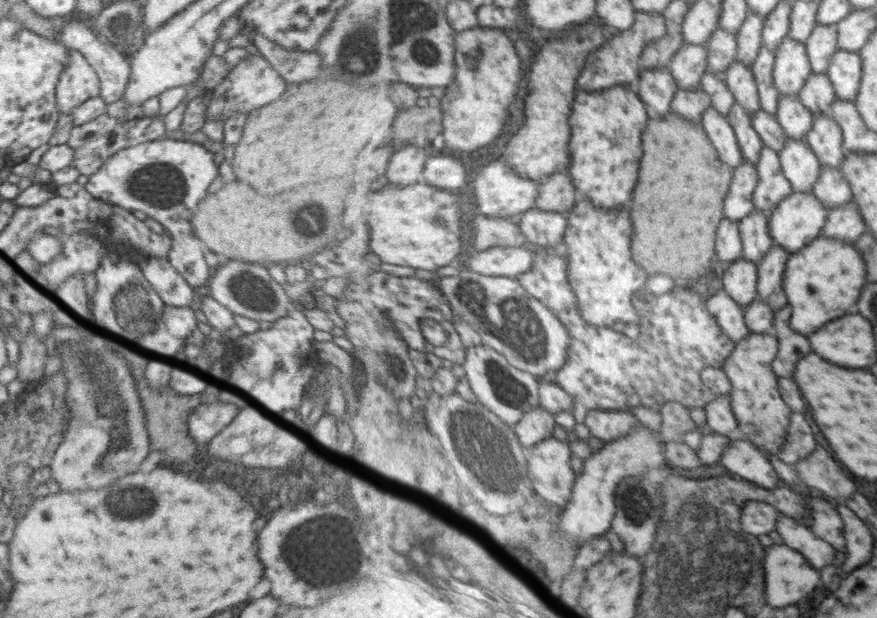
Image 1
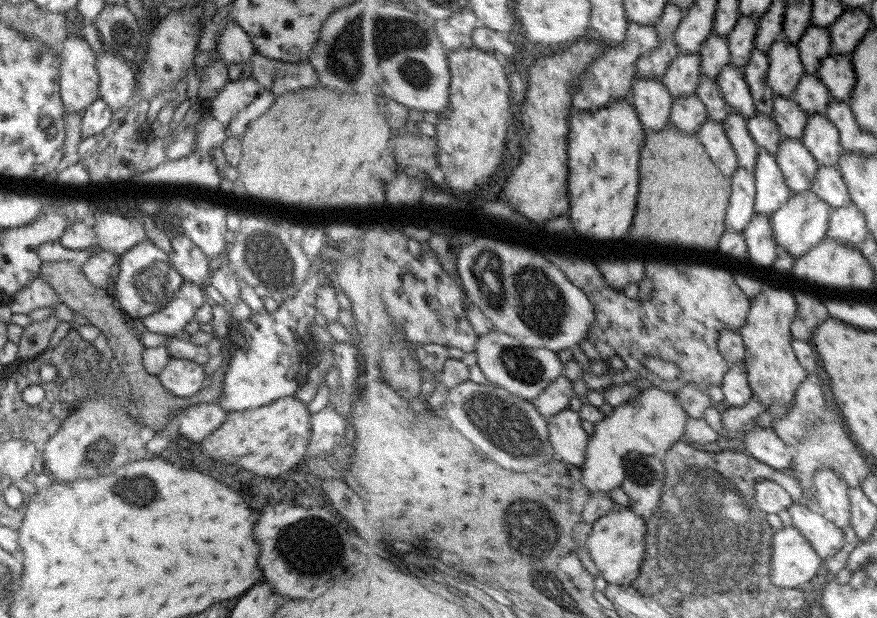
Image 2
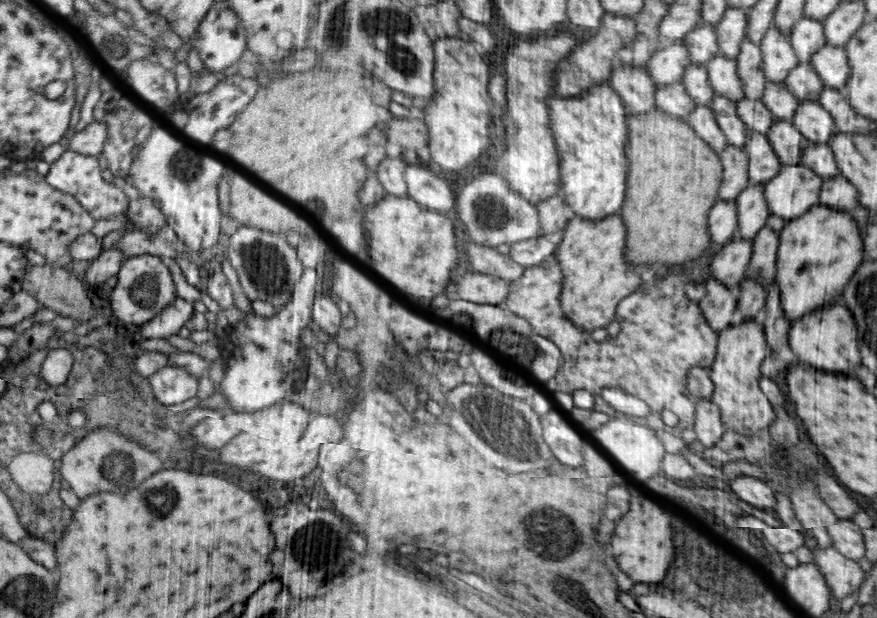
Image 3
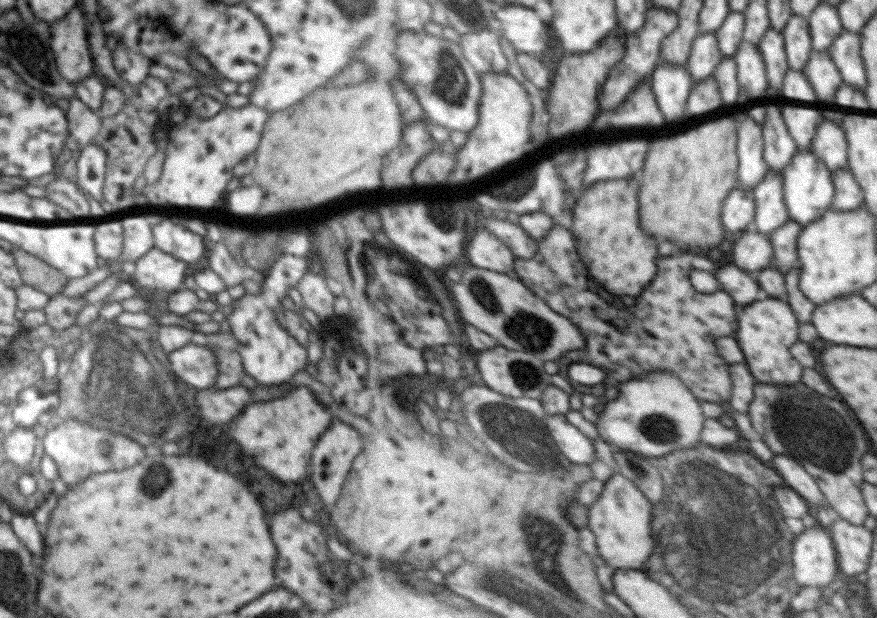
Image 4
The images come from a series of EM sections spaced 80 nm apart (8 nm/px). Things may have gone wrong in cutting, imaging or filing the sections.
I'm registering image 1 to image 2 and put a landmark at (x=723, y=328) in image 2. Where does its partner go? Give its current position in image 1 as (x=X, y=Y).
(x=708, y=360)

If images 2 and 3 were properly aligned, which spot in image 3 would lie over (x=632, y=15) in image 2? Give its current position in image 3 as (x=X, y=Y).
(x=608, y=13)

